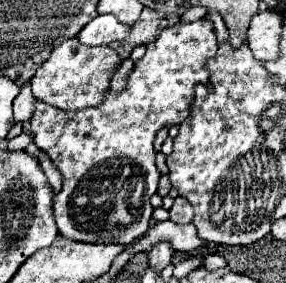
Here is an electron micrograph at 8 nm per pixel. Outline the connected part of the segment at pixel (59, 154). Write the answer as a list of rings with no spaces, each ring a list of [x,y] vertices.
[[[210,20],[174,24],[162,30],[160,36],[148,44],[146,54],[130,72],[128,88],[122,94],[108,92],[102,106],[70,114],[36,100],[36,108],[30,118],[34,144],[44,150],[52,158],[54,166],[62,172],[62,190],[54,196],[54,218],[60,236],[90,244],[130,244],[148,230],[152,216],[152,206],[148,200],[156,192],[160,178],[154,164],[154,136],[162,126],[180,124],[186,118],[194,86],[198,82],[208,82],[206,60],[216,54],[216,48],[216,30]]]

